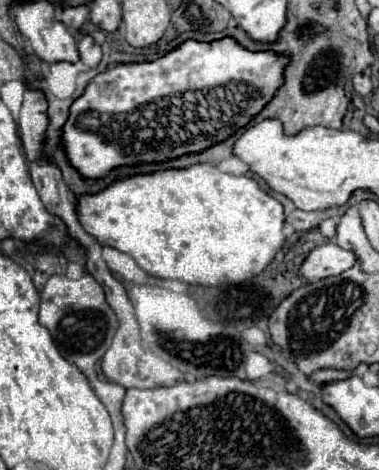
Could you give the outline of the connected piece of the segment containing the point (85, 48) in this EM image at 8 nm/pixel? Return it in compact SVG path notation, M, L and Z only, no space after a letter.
M85 35L79 41L79 57L87 67L97 67L101 63L101 47L89 35Z

